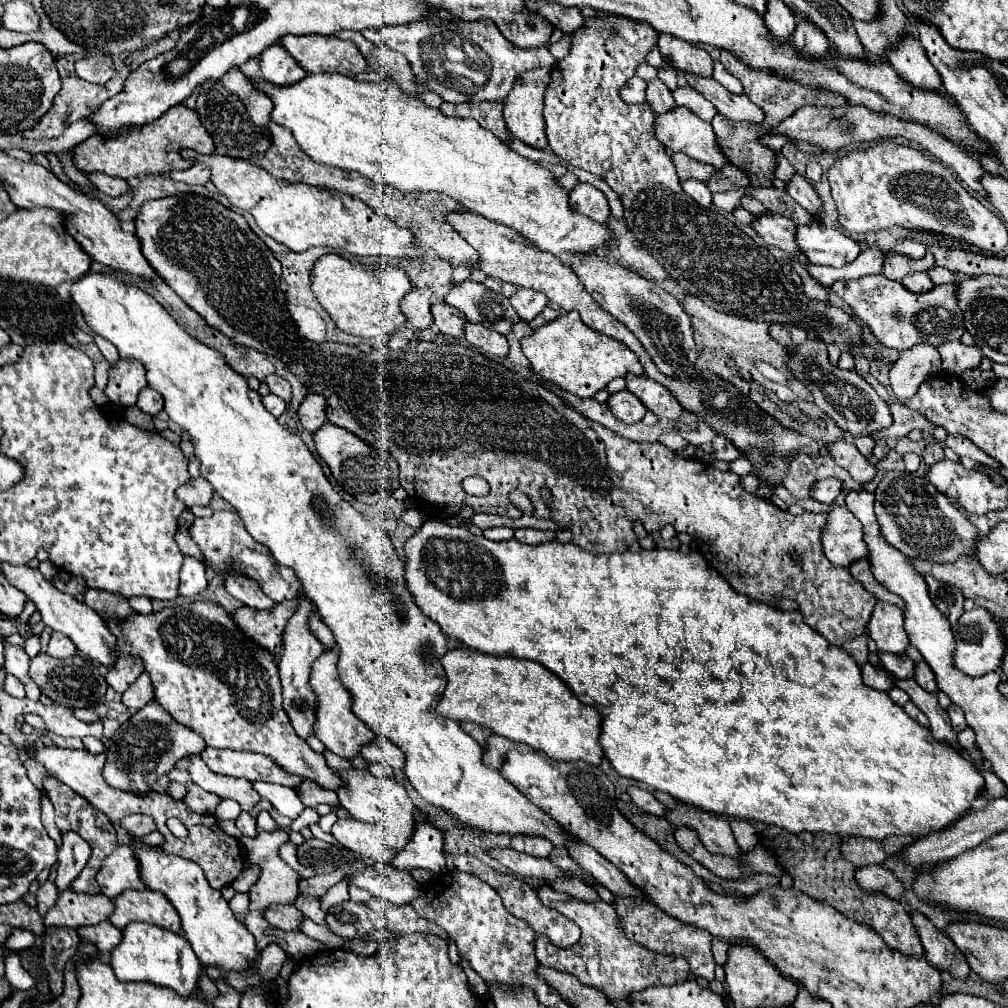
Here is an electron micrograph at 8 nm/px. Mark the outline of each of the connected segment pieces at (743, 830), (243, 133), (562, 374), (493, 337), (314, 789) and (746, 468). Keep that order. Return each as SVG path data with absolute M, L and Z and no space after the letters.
M728 819L730 827L732 827L732 833L738 841L738 847L742 851L750 851L756 847L758 843L758 833L756 833L756 827L750 823L750 821L744 821L744 819Z
M240 69L228 71L228 75L224 75L224 79L216 79L216 83L204 83L200 87L196 107L202 125L214 139L214 153L252 161L252 153L264 153L270 147L268 121L272 99L268 99L264 91L256 89L252 79L248 79Z
M576 311L558 315L554 321L536 329L534 335L522 339L522 351L530 359L532 371L538 377L552 381L578 397L594 397L614 377L626 377L626 373L644 373L644 367L632 349L584 325Z
M466 323L466 341L492 357L506 357L508 355L506 337L496 333L494 329L480 325L480 323Z
M310 779L302 781L302 785L296 789L300 801L308 807L316 807L320 803L338 803L338 797L334 791L328 791L324 787L320 787L318 783L312 783Z
M740 457L730 463L729 470L739 476L744 476L752 473L752 464L745 457Z

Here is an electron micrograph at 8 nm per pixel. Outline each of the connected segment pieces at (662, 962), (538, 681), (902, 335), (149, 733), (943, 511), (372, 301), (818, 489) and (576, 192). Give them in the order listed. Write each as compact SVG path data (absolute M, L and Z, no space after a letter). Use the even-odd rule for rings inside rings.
M558 893L558 911L570 917L582 931L580 941L574 947L560 949L550 943L544 935L536 939L536 959L538 963L574 975L580 983L596 987L612 1001L628 999L632 991L644 991L650 985L674 985L688 979L688 961L676 956L658 955L646 947L628 941L624 933L616 927L616 911L604 901L582 901Z
M452 649L442 657L442 665L446 669L448 685L438 703L438 713L454 719L454 721L474 721L482 727L488 727L492 733L502 735L516 743L526 743L536 751L544 751L550 759L556 761L586 761L592 765L600 765L604 759L600 747L600 729L602 729L602 715L592 705L584 705L576 699L576 695L560 681L552 671L544 665L528 659L516 657L492 657L472 649Z
M866 275L834 283L834 293L852 307L854 315L870 327L872 335L882 345L898 351L910 349L918 343L938 347L940 343L962 337L964 319L956 301L956 289L958 287L954 283L948 283L938 285L928 293L912 293L900 281L892 281L886 275Z
M152 699L146 707L130 717L130 723L122 723L114 733L112 745L106 753L108 761L104 767L104 779L114 787L144 793L150 791L156 785L156 777L168 773L178 759L192 753L202 753L204 749L206 743L196 731L176 723L176 719L172 719L172 715L168 715L168 711L164 711L164 707Z
M928 481L926 485L920 485L920 489L916 489L916 485L908 489L876 487L874 507L884 539L910 559L954 563L958 557L974 557L976 553L978 529L970 523L964 511L960 511Z
M328 253L314 263L312 273L312 291L340 329L364 339L376 339L380 335L392 335L396 329L404 327L406 317L400 311L400 299L412 291L412 283L404 269L386 267L366 271L360 263L352 263L336 253Z
M822 479L822 481L812 483L812 487L810 487L810 497L812 497L814 501L832 505L832 501L838 497L840 489L842 489L842 483L840 483L838 479Z
M578 183L570 191L570 207L590 219L596 219L598 223L604 223L610 217L610 207L604 193L588 183Z

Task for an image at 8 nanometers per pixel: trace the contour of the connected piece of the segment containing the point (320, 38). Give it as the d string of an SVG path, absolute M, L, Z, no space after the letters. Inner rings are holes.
M286 35L280 45L306 73L352 75L368 71L368 63L352 41L324 35Z

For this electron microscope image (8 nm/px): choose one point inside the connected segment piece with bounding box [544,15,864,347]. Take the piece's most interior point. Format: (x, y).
(587, 124)

